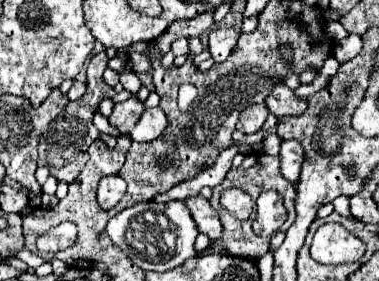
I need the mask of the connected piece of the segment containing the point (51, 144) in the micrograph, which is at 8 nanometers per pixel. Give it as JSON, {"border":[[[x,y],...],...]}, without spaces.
{"border":[[[102,51],[102,53],[96,53],[92,59],[90,59],[90,63],[88,63],[88,89],[86,89],[86,93],[82,95],[82,99],[78,99],[78,101],[70,101],[68,105],[66,105],[66,109],[62,111],[62,115],[58,115],[58,119],[54,119],[54,123],[50,123],[50,129],[46,131],[46,135],[42,135],[42,141],[40,141],[40,157],[38,157],[38,165],[42,165],[42,167],[48,167],[50,169],[50,175],[52,177],[56,177],[58,181],[66,181],[66,183],[72,183],[78,175],[80,175],[80,171],[82,171],[82,167],[84,167],[84,163],[86,163],[86,159],[88,159],[88,153],[86,153],[86,149],[90,147],[90,143],[94,143],[96,139],[108,139],[108,145],[110,147],[114,147],[116,145],[116,139],[112,137],[112,135],[102,135],[96,127],[94,127],[94,123],[92,123],[92,117],[94,117],[94,113],[96,113],[96,109],[98,109],[98,103],[104,99],[104,97],[114,97],[116,99],[116,91],[112,89],[112,87],[108,87],[106,83],[104,83],[104,79],[102,79],[102,73],[104,73],[104,69],[106,69],[106,63],[108,63],[108,55]]]}

